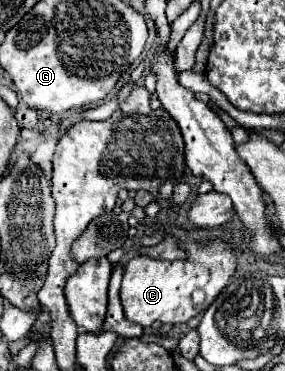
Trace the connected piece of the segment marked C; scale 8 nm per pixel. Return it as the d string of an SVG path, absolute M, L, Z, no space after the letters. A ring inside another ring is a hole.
M214 240L208 244L184 242L188 250L188 260L160 260L148 256L136 256L124 266L124 278L120 288L120 300L124 316L140 324L142 328L154 322L162 324L186 324L194 316L202 314L214 298L222 292L236 270L236 258L228 244Z

